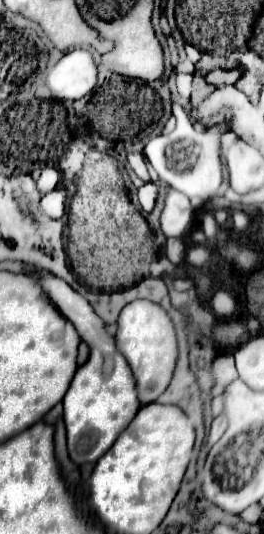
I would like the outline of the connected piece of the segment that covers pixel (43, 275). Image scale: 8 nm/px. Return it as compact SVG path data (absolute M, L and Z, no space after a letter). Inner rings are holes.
M38 267L30 271L30 277L42 287L42 291L56 305L56 309L76 327L78 335L90 345L90 357L76 371L62 403L64 403L64 423L68 433L68 453L76 465L80 467L92 465L94 461L98 461L98 457L102 457L102 453L106 453L106 449L110 449L118 433L126 429L126 425L140 409L134 377L126 359L118 353L114 345L114 337L104 331L104 321L92 311L90 303L80 293L76 293L60 277L50 275L50 271Z

